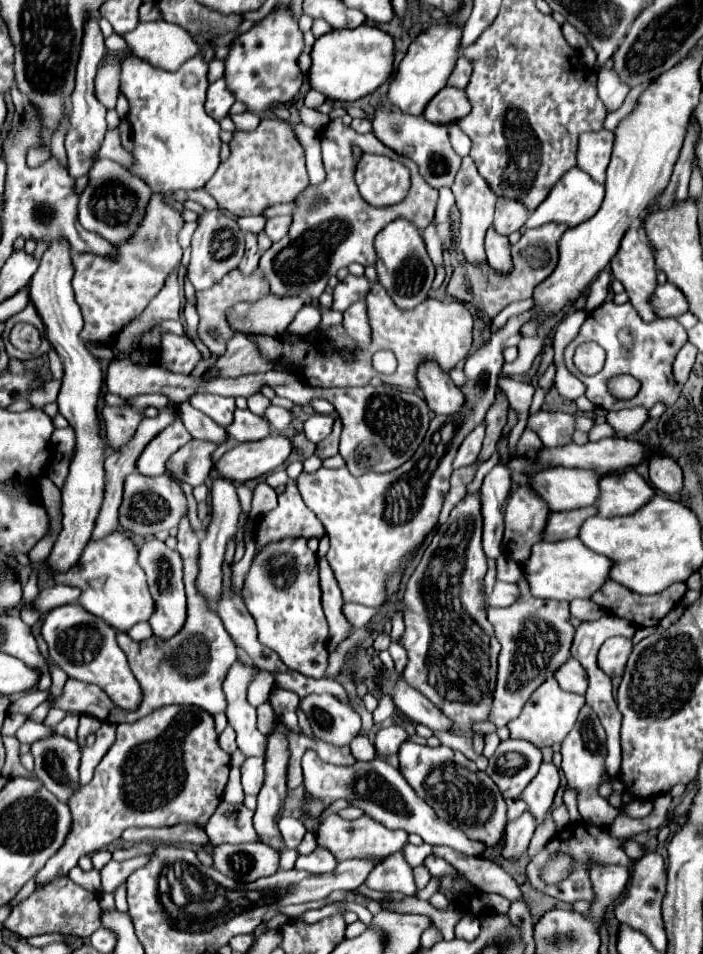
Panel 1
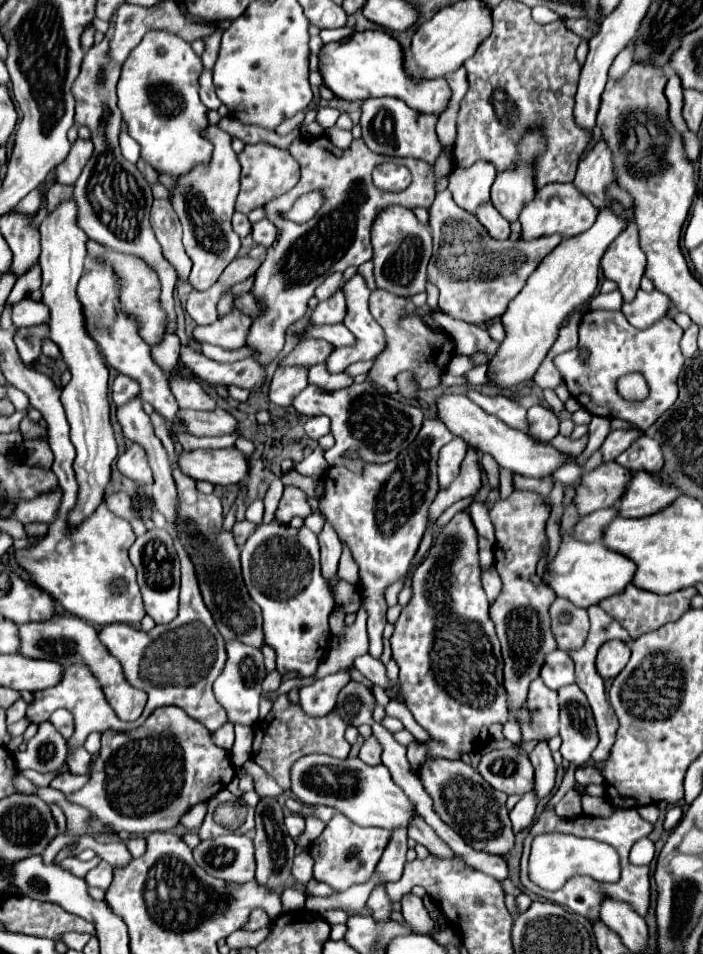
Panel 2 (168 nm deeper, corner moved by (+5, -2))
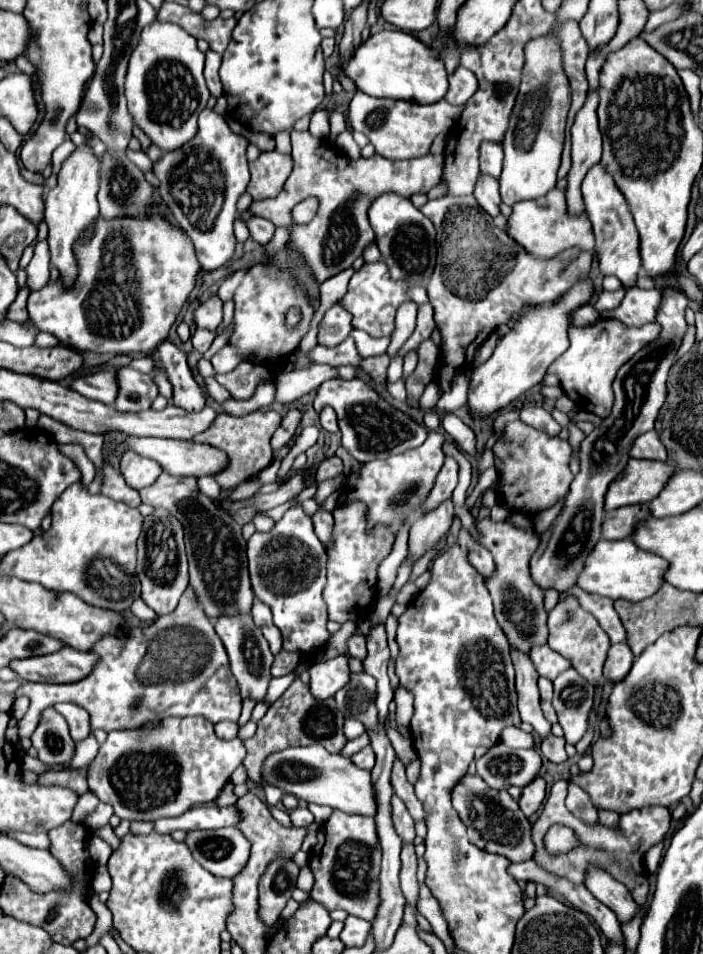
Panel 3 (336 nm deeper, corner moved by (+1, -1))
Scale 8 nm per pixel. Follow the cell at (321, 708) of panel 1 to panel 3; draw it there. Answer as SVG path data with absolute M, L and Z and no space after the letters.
M338 655L310 667L310 693L320 701L334 697L336 691L340 691L348 681L348 655Z

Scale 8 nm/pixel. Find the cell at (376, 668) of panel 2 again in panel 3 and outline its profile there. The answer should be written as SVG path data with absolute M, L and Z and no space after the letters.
M352 635L348 639L348 653L354 657L354 659L360 659L364 661L364 657L368 655L366 653L366 639L362 635Z

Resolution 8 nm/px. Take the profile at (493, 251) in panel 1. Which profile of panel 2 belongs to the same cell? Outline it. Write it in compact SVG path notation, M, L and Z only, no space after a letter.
M486 202L482 206L476 208L476 216L478 220L488 228L488 232L492 234L492 238L496 240L506 240L510 236L510 226L508 220L492 206L492 202Z

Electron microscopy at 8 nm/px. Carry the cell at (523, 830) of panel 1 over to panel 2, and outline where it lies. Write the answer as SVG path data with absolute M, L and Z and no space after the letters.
M530 790L528 794L522 796L522 800L512 808L510 818L514 824L514 832L520 832L534 822L534 812L536 812L536 790Z

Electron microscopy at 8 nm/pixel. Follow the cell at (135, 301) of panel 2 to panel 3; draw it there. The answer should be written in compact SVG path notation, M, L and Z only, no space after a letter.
M162 341L158 347L158 357L162 367L166 369L166 375L174 387L172 403L176 407L182 407L186 411L200 411L206 405L206 397L200 389L200 385L194 379L194 373L188 365L186 353L178 349L172 341Z

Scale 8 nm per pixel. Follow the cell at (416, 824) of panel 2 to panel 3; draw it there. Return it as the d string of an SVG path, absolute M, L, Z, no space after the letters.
M396 761L394 767L392 767L392 787L394 787L394 793L408 807L412 819L414 821L426 821L426 817L424 817L424 805L420 805L420 799L414 793L414 785L408 783L406 773L404 773L404 765L400 761Z

